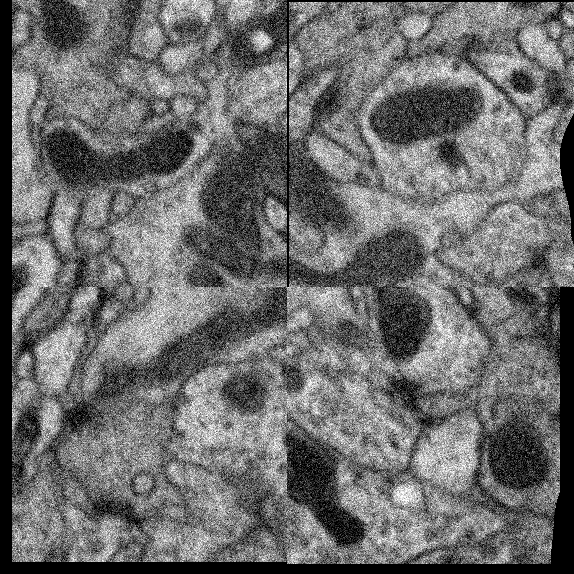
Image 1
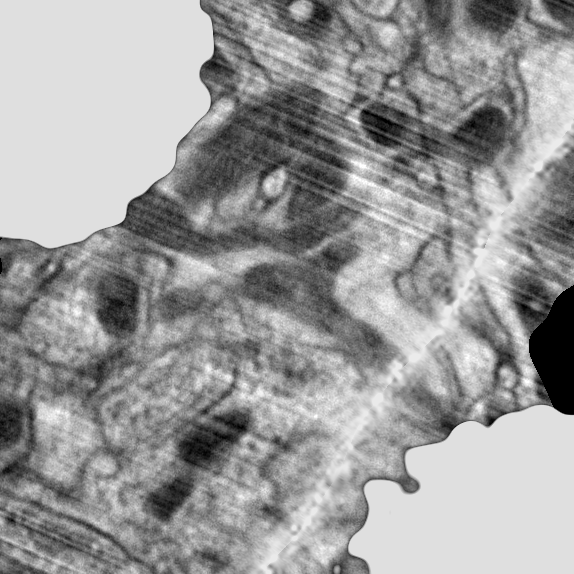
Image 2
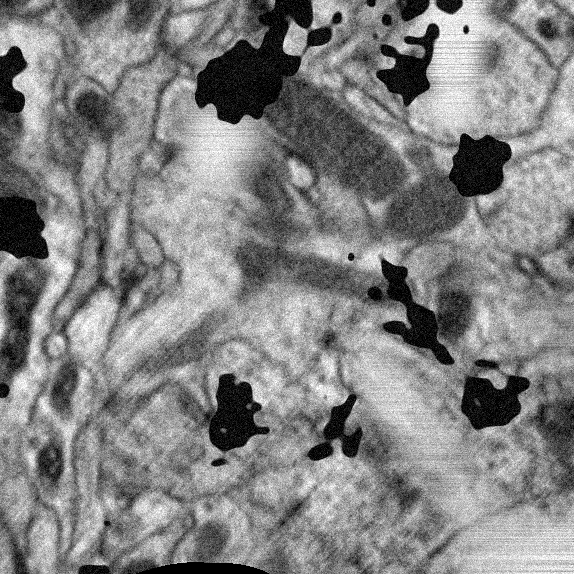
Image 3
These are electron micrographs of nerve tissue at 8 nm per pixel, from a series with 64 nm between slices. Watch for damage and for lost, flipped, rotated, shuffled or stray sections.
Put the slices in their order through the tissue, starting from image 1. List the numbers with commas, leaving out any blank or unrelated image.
1, 2, 3

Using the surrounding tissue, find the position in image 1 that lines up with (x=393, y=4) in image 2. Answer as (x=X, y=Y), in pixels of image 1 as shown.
(x=166, y=30)

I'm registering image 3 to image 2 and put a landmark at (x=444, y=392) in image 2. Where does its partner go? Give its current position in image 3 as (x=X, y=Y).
(x=118, y=363)

